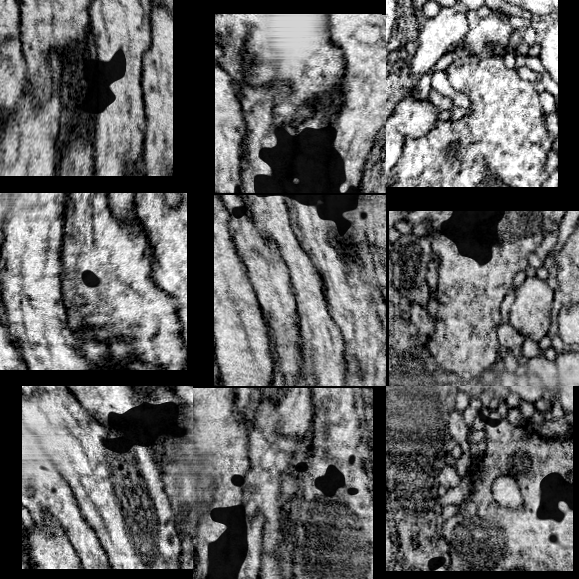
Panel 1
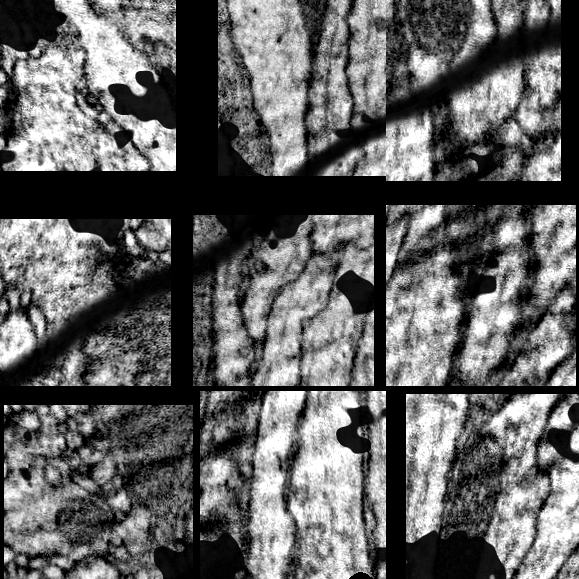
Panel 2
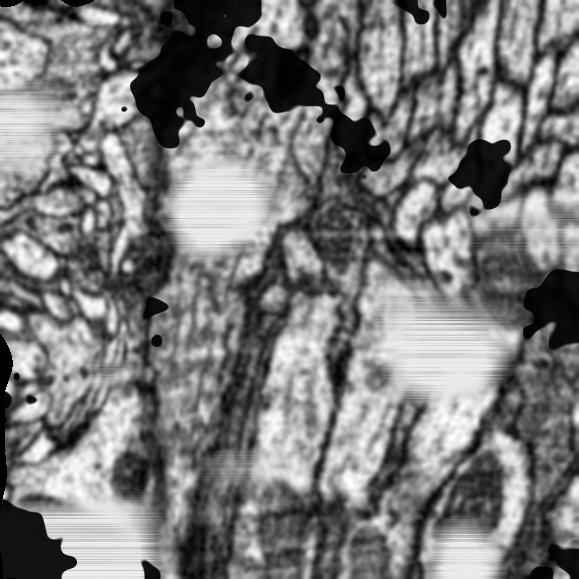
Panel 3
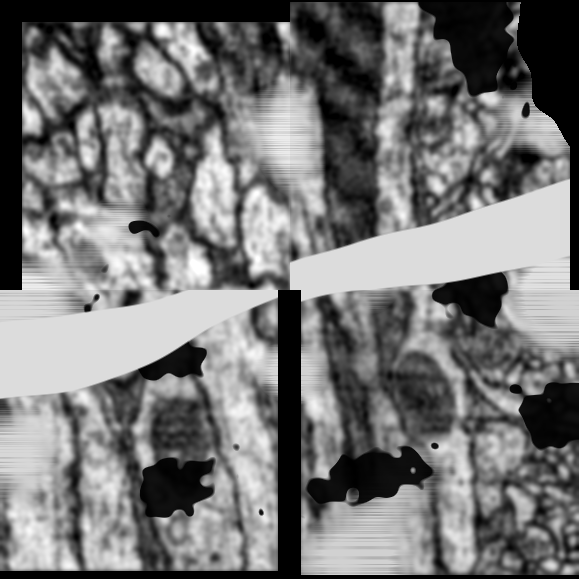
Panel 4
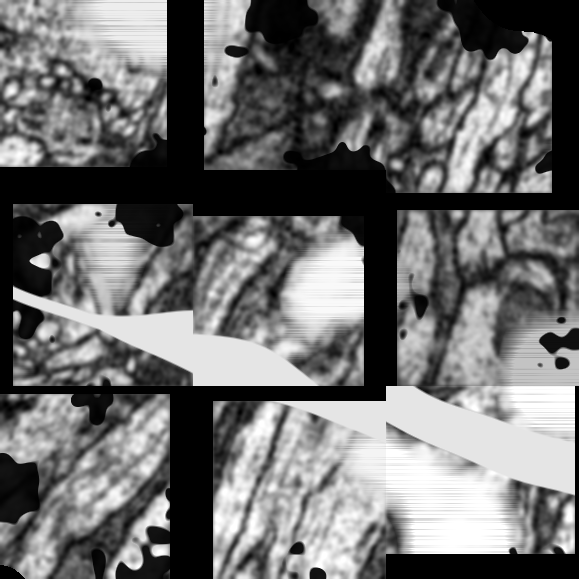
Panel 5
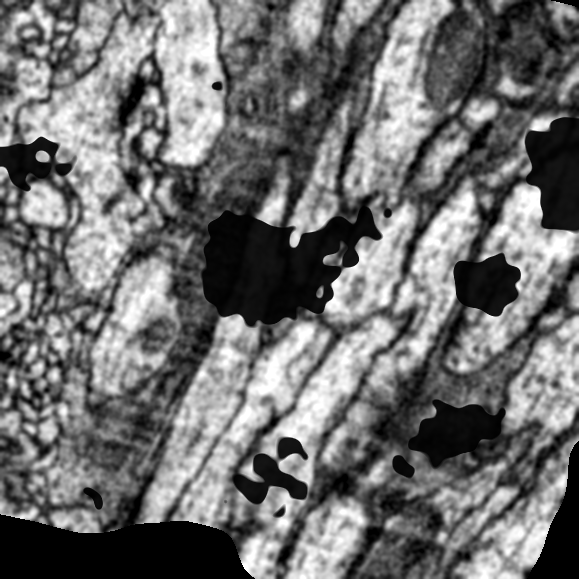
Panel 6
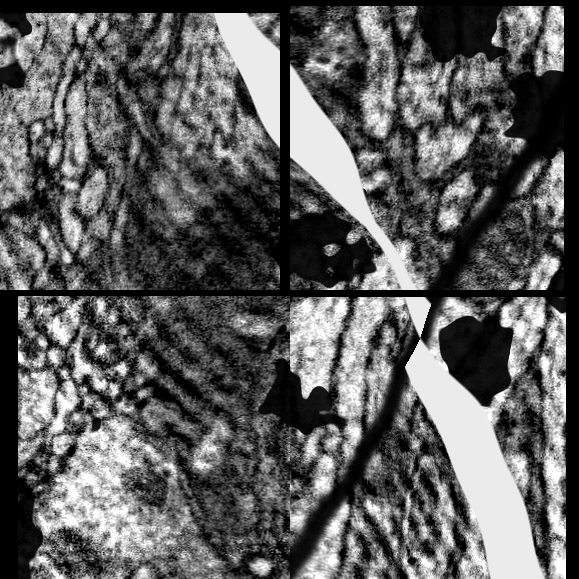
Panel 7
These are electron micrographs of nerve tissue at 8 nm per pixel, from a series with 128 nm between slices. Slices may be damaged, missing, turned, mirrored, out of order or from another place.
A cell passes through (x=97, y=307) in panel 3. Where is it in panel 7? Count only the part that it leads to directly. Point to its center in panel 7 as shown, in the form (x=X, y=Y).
(x=68, y=397)

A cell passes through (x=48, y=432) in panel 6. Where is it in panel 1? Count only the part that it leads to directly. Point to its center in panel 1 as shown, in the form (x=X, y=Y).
(x=448, y=477)

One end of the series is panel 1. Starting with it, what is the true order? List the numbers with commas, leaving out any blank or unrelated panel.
1, 2, 6, 4, 5, 7, 3

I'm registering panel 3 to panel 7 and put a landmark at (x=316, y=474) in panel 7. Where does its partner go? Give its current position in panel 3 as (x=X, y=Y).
(x=299, y=451)

